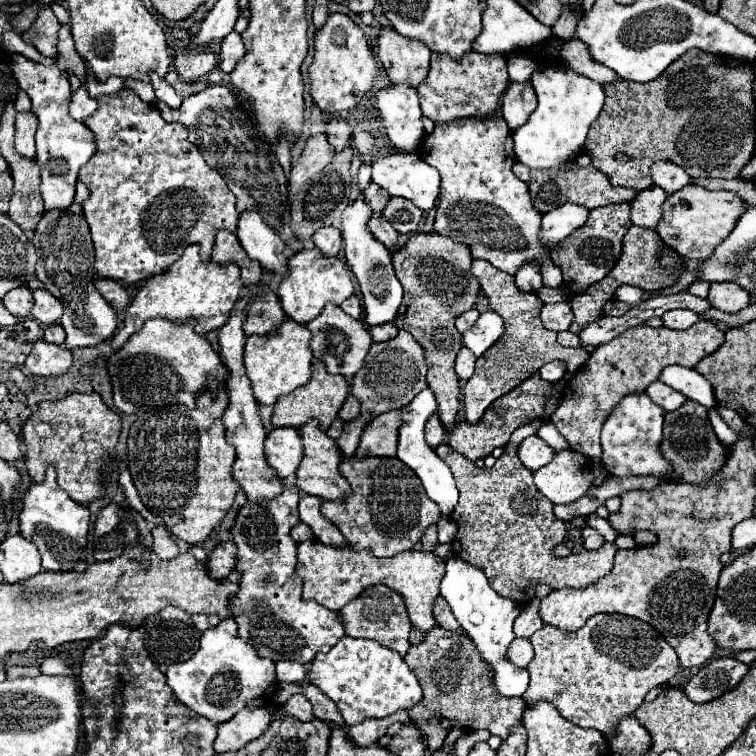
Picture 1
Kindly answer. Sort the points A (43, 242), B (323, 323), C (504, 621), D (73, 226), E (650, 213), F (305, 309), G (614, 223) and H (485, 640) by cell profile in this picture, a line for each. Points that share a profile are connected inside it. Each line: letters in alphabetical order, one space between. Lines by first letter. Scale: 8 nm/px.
A D
B
C H
E
F
G

